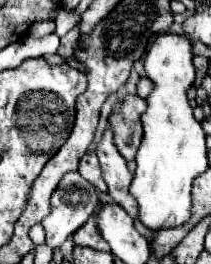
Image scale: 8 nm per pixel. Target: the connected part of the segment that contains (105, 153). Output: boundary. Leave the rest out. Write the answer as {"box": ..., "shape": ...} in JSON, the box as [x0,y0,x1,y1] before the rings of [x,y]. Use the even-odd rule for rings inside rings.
{"box":[97,121,135,217],"shape":[[[107,121],[101,139],[97,141],[97,157],[101,163],[103,179],[109,187],[109,195],[115,203],[119,203],[131,217],[135,217],[135,199],[129,195],[129,185],[133,181],[133,173],[127,169],[127,161],[121,157],[113,143],[113,131]]]}

